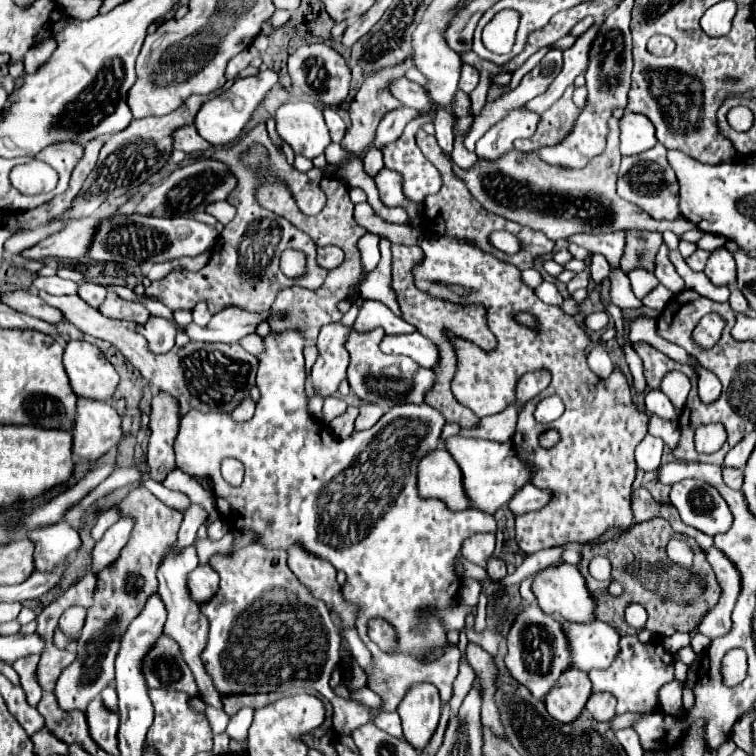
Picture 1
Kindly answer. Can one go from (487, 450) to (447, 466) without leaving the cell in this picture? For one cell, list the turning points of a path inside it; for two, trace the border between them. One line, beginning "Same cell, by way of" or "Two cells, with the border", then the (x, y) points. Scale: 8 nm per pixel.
Two cells, with the border (443, 444), (453, 456), (453, 459), (457, 461), (463, 472), (464, 488), (466, 489), (467, 497), (470, 497), (472, 503), (470, 508)

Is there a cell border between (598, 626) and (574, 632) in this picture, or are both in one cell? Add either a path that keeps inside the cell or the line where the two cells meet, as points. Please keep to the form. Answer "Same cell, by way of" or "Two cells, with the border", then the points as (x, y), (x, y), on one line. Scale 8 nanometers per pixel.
Same cell, by way of (586, 631)

